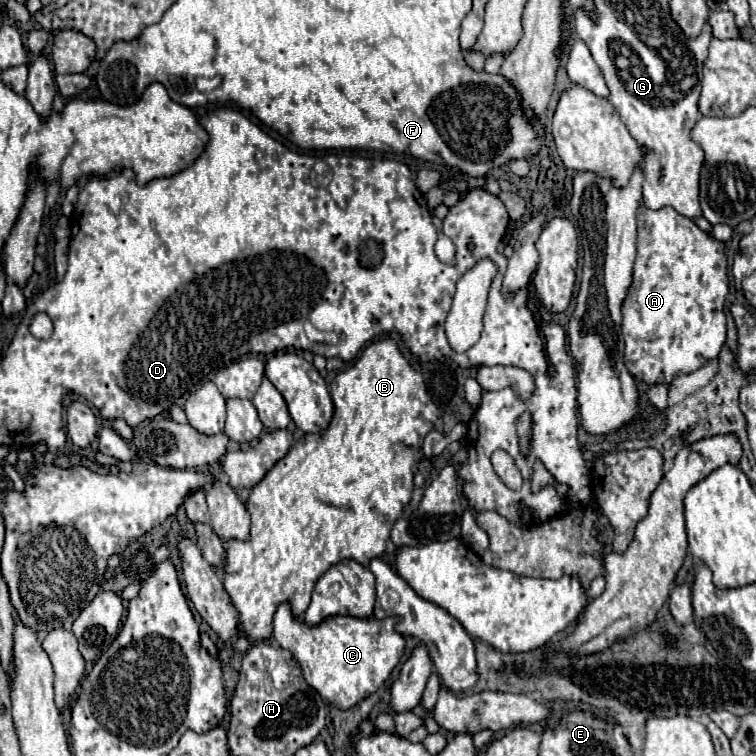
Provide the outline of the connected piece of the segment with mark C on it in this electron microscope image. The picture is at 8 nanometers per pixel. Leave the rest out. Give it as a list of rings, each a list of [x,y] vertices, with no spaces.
[[[282,604],[282,606],[278,606],[276,616],[274,616],[274,638],[278,640],[280,648],[288,650],[294,656],[294,660],[298,660],[306,682],[326,702],[330,702],[338,710],[348,710],[348,708],[356,706],[358,702],[362,702],[372,692],[376,692],[388,680],[390,672],[398,666],[398,662],[404,654],[404,646],[406,646],[406,638],[400,632],[396,632],[398,622],[400,622],[398,616],[388,616],[382,620],[354,618],[354,616],[332,616],[332,618],[324,620],[322,624],[318,624],[316,628],[308,628],[304,622],[294,620],[288,604]]]

